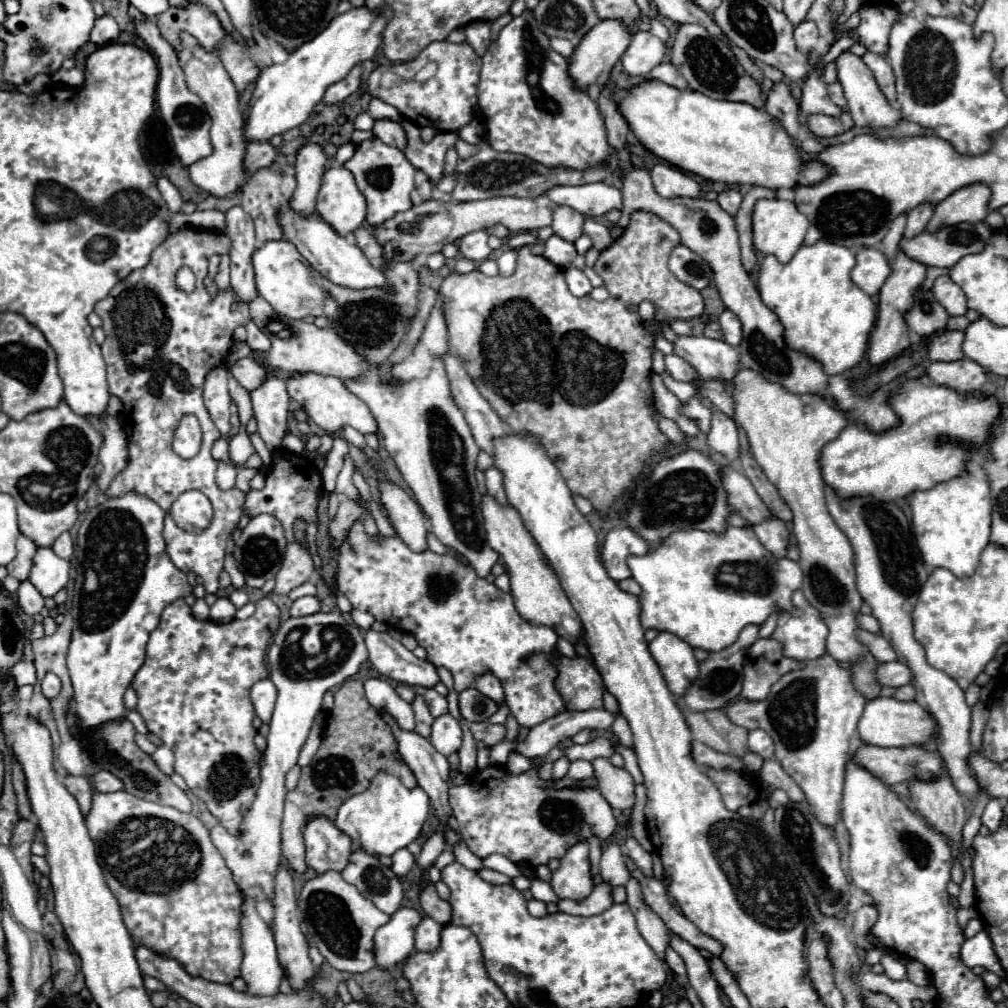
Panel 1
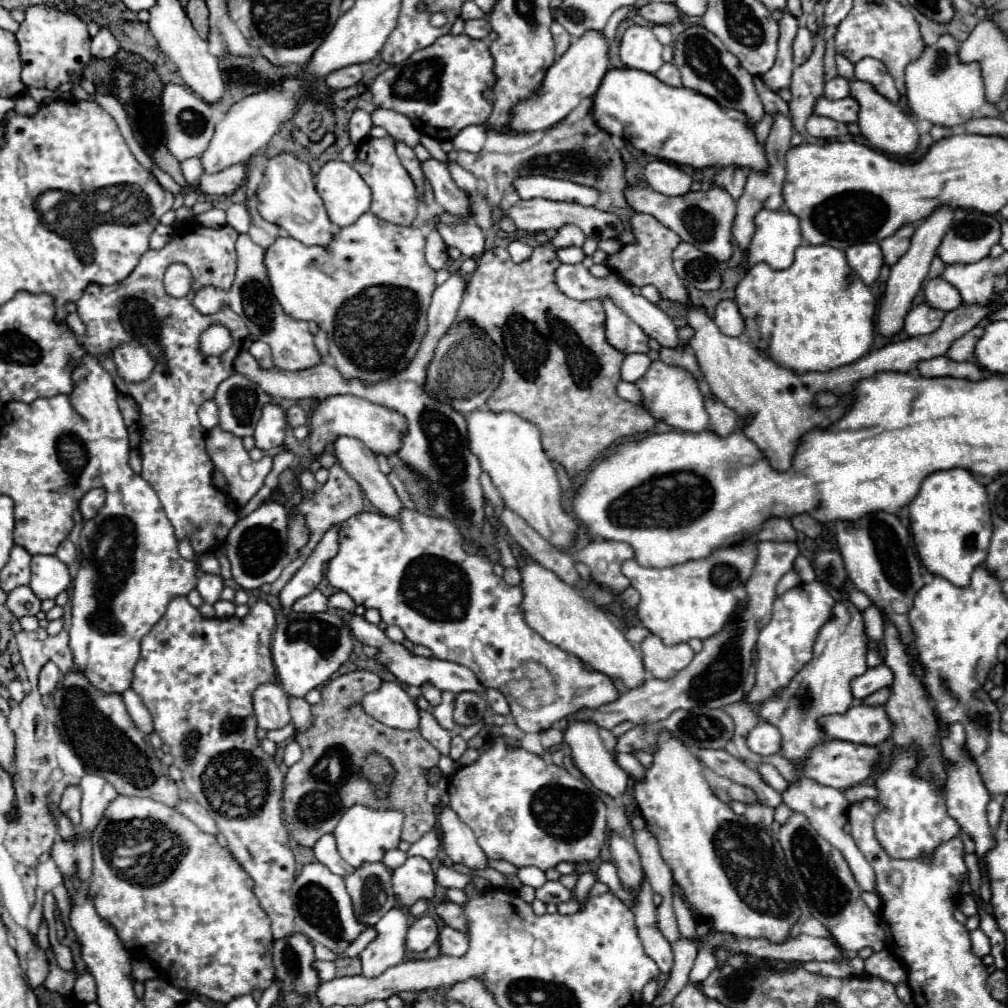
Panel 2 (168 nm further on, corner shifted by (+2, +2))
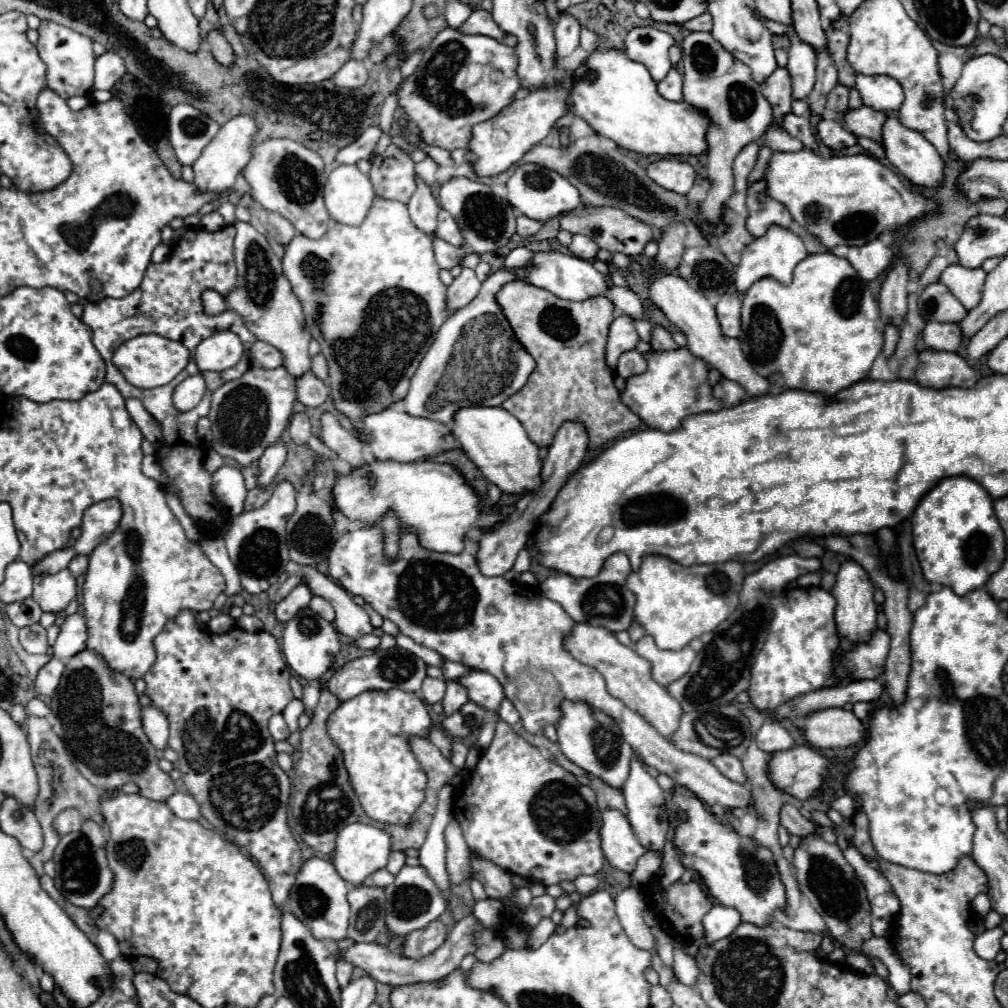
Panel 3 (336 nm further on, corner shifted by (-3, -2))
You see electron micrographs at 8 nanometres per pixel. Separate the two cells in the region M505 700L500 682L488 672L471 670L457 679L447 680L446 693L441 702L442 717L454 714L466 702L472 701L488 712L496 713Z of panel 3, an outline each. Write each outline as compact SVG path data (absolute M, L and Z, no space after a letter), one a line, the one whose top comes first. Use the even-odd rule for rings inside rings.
M471 670L455 679L468 693L469 701L482 706L488 712L496 713L501 702L505 700L500 682L488 672Z
M455 679L447 680L446 693L441 702L443 706L442 717L448 717L448 715L454 714L454 712L460 710L466 702L469 702L466 689L460 686L460 683L455 682Z

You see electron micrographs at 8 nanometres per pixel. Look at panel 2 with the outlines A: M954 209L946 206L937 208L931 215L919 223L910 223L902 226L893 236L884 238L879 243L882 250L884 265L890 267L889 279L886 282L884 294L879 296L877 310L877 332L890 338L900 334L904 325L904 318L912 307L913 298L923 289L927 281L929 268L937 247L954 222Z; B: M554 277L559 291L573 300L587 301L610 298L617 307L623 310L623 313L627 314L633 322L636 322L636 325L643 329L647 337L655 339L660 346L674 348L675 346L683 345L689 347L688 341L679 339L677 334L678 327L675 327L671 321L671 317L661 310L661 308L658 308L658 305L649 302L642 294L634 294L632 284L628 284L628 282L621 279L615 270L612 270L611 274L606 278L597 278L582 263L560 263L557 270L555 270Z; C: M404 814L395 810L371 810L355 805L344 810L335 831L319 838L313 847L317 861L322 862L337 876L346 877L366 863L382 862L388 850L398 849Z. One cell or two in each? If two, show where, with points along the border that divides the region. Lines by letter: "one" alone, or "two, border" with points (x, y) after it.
A: two, border (917, 224), (906, 251), (890, 267)
B: one
C: two, border (332, 832), (338, 854), (344, 861), (356, 868)

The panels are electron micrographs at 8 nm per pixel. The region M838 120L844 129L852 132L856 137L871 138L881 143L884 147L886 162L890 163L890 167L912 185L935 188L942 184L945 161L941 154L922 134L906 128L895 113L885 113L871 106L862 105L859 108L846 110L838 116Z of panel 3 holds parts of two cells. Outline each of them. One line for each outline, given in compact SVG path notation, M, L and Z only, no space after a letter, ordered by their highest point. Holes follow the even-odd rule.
M862 105L859 108L846 110L838 116L842 127L856 137L871 138L878 143L882 143L882 125L886 120L887 113L876 110L871 106Z
M887 113L882 125L881 136L881 146L884 147L886 162L890 163L890 167L897 171L904 180L918 187L935 188L942 184L945 161L941 154L922 134L906 128L895 113Z

